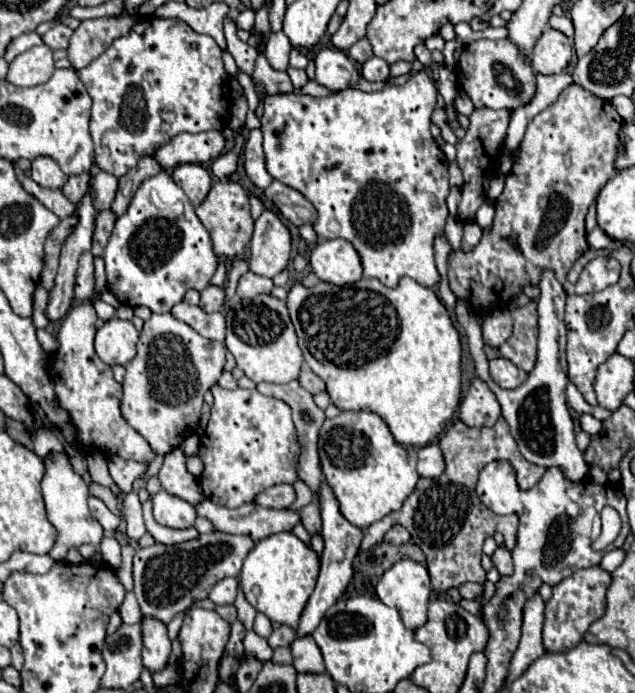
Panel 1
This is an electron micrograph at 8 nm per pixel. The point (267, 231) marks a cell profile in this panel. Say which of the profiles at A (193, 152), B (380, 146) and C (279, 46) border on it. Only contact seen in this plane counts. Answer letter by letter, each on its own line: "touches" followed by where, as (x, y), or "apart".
A: apart
B: apart
C: apart

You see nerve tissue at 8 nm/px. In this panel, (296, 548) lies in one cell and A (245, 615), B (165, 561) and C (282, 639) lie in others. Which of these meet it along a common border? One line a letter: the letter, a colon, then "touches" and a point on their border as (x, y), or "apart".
A: touches (248, 601)
B: touches (243, 559)
C: touches (287, 625)

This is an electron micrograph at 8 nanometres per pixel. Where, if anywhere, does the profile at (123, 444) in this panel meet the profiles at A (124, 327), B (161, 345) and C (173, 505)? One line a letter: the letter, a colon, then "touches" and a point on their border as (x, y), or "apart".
A: touches (97, 353)
B: touches (131, 425)
C: apart

